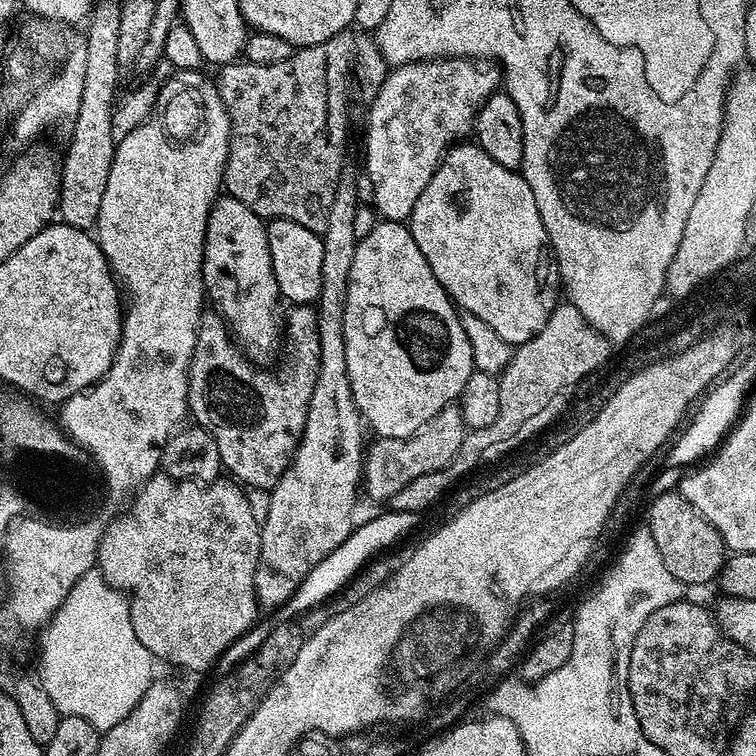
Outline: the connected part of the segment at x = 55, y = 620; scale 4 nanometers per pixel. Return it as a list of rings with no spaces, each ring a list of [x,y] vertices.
[[[99,570],[87,572],[73,586],[51,620],[39,629],[39,636],[40,657],[36,660],[35,675],[42,690],[50,694],[50,702],[54,702],[61,716],[86,718],[86,722],[90,722],[90,726],[102,734],[118,726],[118,722],[122,722],[134,710],[134,706],[142,702],[142,694],[146,694],[152,685],[154,657],[134,634],[128,597],[107,584]]]

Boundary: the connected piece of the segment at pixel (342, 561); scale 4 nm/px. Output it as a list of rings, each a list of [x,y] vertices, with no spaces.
[[[392,509],[385,510],[384,513],[370,519],[362,526],[357,525],[353,532],[342,542],[342,545],[337,549],[332,550],[326,558],[318,562],[310,570],[306,578],[303,579],[298,586],[298,590],[286,601],[285,604],[279,605],[271,613],[272,620],[261,619],[259,622],[253,624],[252,629],[246,634],[238,637],[234,643],[228,647],[220,659],[214,665],[214,672],[217,677],[230,674],[236,669],[236,665],[240,664],[250,654],[254,654],[254,650],[258,650],[258,646],[262,646],[262,642],[266,642],[266,638],[270,634],[270,630],[274,630],[278,624],[293,620],[294,617],[300,616],[306,610],[310,610],[314,606],[324,603],[331,599],[339,591],[343,591],[345,585],[349,583],[356,576],[361,568],[363,568],[369,560],[377,557],[380,552],[396,542],[400,541],[404,536],[408,535],[422,519],[421,513],[414,511],[394,511]]]

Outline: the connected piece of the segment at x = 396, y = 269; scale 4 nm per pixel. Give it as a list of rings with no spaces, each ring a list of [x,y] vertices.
[[[381,219],[374,226],[374,230],[370,230],[370,234],[366,234],[366,238],[357,240],[354,262],[350,265],[350,282],[346,286],[346,318],[344,319],[346,370],[350,378],[350,390],[354,394],[356,408],[360,411],[361,421],[369,429],[372,427],[376,431],[377,437],[405,440],[410,434],[414,434],[422,426],[426,426],[426,422],[430,422],[430,418],[434,418],[434,414],[438,414],[438,410],[459,401],[460,395],[463,394],[463,387],[466,386],[467,379],[474,371],[470,342],[466,339],[466,330],[462,330],[460,317],[461,313],[452,303],[452,299],[448,297],[447,290],[440,285],[438,278],[434,278],[434,270],[430,270],[430,262],[426,262],[422,250],[418,250],[418,242],[414,242],[412,231],[409,230],[407,223],[399,220]]]

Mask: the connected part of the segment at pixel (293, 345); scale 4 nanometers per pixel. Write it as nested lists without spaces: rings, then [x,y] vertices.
[[[297,304],[287,310],[282,328],[284,365],[276,376],[255,368],[258,366],[244,355],[230,335],[229,325],[219,314],[200,317],[200,329],[196,332],[196,345],[188,367],[191,419],[196,419],[193,421],[218,442],[221,465],[227,471],[229,468],[241,485],[252,490],[271,489],[287,470],[304,433],[310,396],[314,394],[314,382],[318,378],[320,347],[316,309]]]

